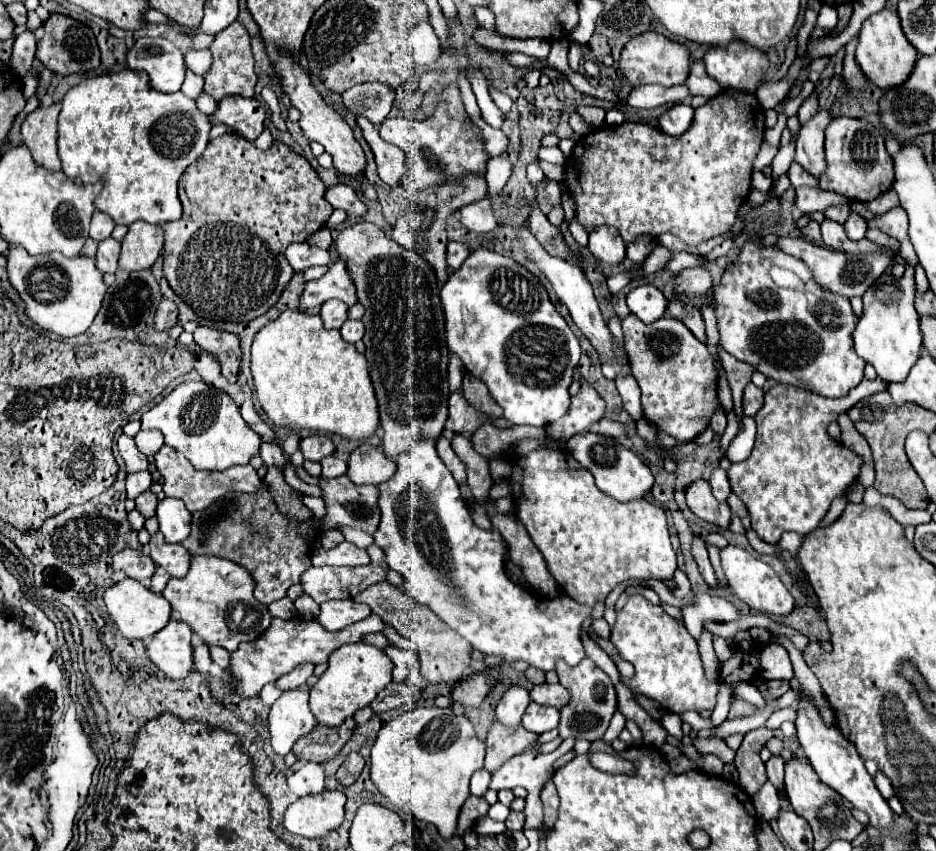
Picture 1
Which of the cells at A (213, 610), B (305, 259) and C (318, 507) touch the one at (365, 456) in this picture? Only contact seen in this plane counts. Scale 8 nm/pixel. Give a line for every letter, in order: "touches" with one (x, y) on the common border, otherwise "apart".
A: apart
B: apart
C: apart

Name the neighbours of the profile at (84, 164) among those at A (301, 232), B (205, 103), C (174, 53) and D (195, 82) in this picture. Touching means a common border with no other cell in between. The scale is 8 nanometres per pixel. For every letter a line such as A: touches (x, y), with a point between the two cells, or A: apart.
A: touches (178, 182)
B: touches (198, 108)
C: touches (150, 82)
D: touches (186, 95)

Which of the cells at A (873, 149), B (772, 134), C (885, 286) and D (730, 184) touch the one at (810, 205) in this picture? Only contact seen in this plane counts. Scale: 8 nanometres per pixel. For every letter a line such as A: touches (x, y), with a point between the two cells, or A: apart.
A: touches (835, 192)
B: apart
C: apart
D: apart

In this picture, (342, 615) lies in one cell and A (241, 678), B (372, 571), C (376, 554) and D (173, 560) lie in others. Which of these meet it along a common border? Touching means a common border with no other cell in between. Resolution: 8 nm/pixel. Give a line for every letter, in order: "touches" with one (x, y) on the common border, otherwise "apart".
A: touches (343, 627)
B: touches (335, 598)
C: apart
D: apart

